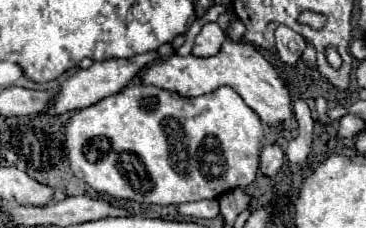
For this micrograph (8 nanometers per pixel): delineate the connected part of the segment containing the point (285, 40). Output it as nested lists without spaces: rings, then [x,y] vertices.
[[[279,26],[275,30],[275,40],[277,40],[277,52],[279,52],[281,62],[289,68],[295,68],[307,46],[305,40],[287,26]]]

